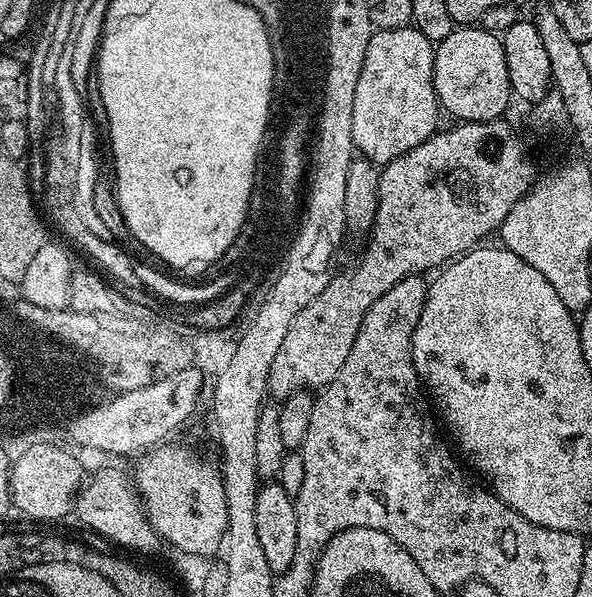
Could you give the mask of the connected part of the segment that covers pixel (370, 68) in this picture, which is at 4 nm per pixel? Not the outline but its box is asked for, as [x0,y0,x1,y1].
[353,27,441,167]

